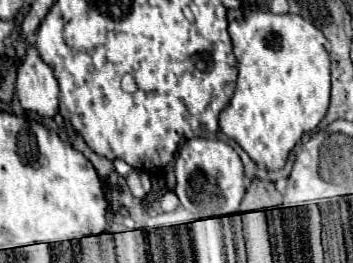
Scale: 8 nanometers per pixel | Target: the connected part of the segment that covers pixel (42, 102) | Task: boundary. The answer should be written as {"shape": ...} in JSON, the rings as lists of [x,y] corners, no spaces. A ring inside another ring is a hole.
{"shape":[[[34,47],[18,69],[16,95],[22,109],[28,113],[36,113],[40,117],[54,117],[58,113],[58,83],[52,69],[40,61]]]}

